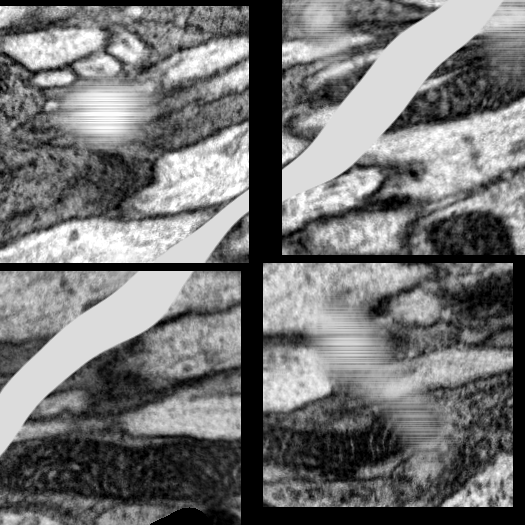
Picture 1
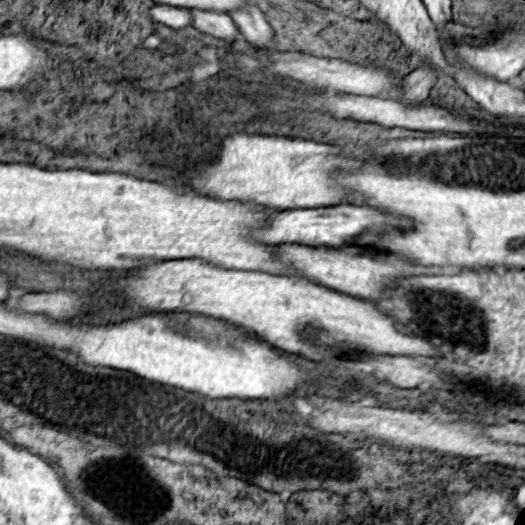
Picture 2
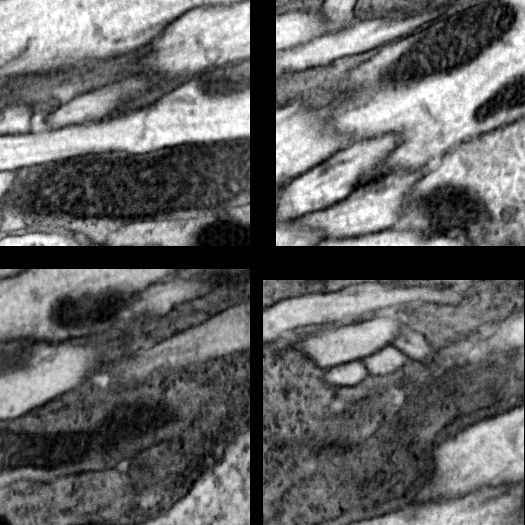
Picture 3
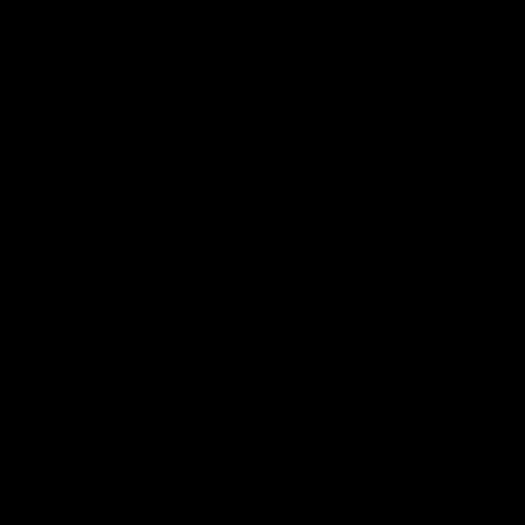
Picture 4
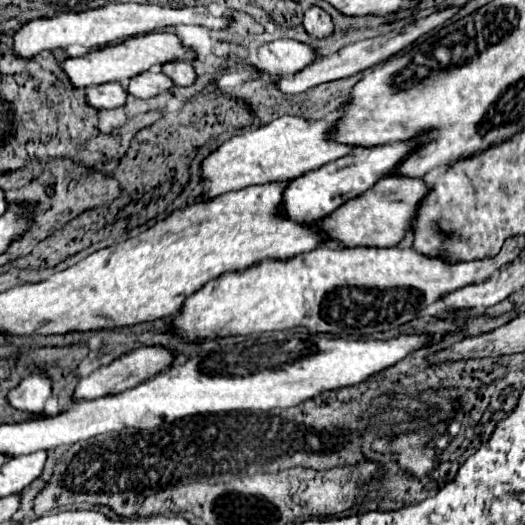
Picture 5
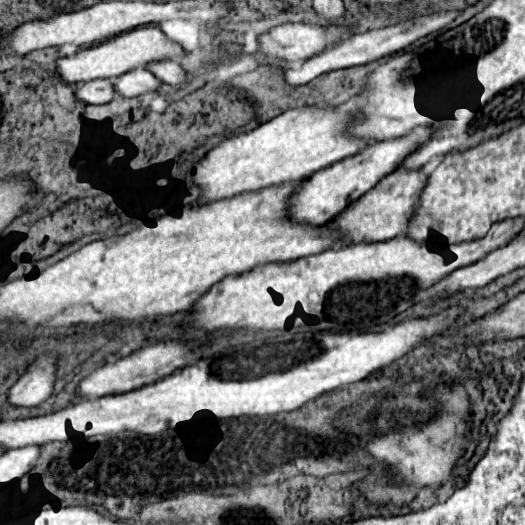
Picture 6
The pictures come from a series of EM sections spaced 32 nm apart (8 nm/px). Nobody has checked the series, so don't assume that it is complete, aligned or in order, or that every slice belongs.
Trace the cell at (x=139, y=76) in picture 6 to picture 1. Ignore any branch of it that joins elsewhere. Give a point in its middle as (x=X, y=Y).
(x=100, y=66)

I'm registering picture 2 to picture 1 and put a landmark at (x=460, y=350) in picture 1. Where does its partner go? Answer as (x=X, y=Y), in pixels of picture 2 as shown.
(x=422, y=420)

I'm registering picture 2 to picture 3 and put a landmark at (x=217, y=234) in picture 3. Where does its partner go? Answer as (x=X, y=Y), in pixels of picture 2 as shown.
(x=118, y=474)

